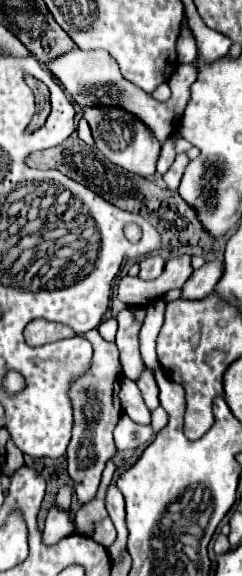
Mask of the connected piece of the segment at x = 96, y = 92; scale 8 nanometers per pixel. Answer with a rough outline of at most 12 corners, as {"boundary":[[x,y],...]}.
{"boundary":[[81,47],[45,65],[79,109],[119,107],[163,143],[197,79],[179,65],[161,103],[121,75],[103,49]]}

